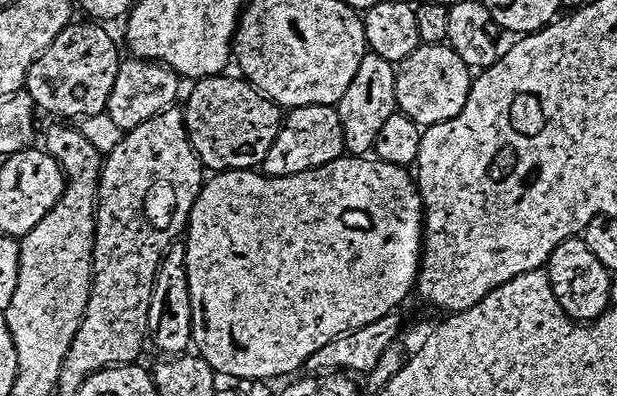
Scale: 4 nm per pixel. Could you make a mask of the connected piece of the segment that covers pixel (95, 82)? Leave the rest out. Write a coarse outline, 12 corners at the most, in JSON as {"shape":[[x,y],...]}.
{"shape":[[105,24],[66,25],[24,89],[58,119],[105,114],[118,45]]}

